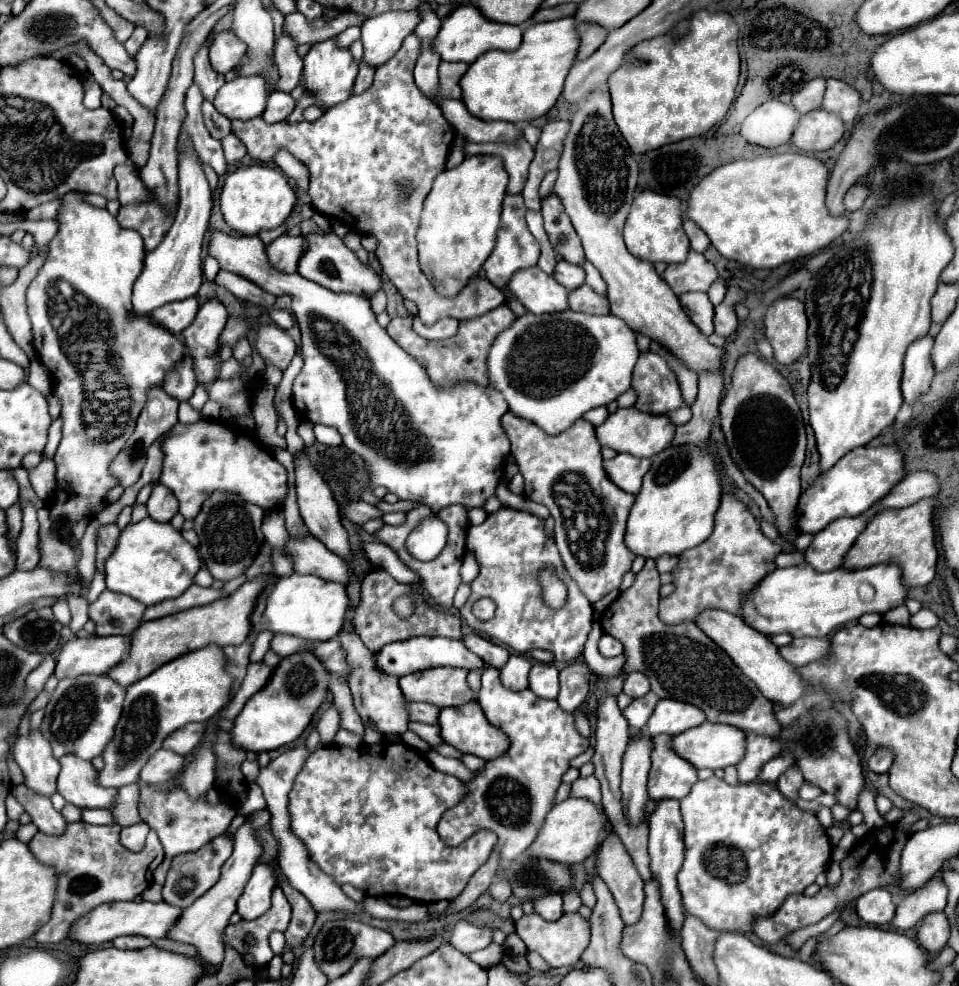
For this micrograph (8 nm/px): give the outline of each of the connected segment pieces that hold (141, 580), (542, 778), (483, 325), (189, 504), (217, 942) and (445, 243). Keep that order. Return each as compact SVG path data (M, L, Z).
M150 517L130 523L122 529L112 555L104 563L106 587L126 593L144 605L156 605L166 599L180 597L200 569L196 549L170 523L158 523Z
M486 667L482 673L482 689L478 693L486 717L510 737L510 749L486 763L476 779L468 783L468 795L462 805L444 813L438 833L446 845L456 847L466 841L476 829L492 829L502 845L502 859L516 859L536 839L536 833L552 809L552 799L568 769L568 761L588 749L588 737L582 737L574 727L574 715L564 713L556 701L536 697L530 689L510 691L500 683L498 671Z
M504 303L496 309L492 309L492 313L486 313L484 317L478 317L472 321L462 321L458 333L450 339L444 339L444 341L428 341L428 339L422 339L420 335L416 335L412 329L412 317L410 315L392 319L386 327L386 333L426 369L426 373L434 385L444 389L444 387L452 387L460 381L472 381L476 385L486 387L488 385L488 373L486 373L488 349L490 349L492 341L496 339L496 335L500 331L508 329L508 325L512 325L514 319L516 319L516 315Z
M202 419L192 425L178 423L160 443L164 449L160 483L180 501L184 519L194 519L214 491L236 493L244 501L270 511L280 507L286 497L286 469L260 445L250 433L234 433L232 427L224 427L218 419Z
M246 817L246 821L234 833L234 853L224 863L220 881L208 893L204 893L200 899L196 899L190 907L184 909L182 919L176 923L176 929L172 929L172 933L168 933L168 937L174 941L192 943L194 947L198 947L200 957L208 965L220 965L224 959L224 931L230 923L232 913L236 911L236 903L238 903L240 895L244 893L244 885L248 883L252 869L258 863L260 855L262 855L262 839L260 839L258 831L252 827L252 817Z
M490 155L466 157L458 167L444 169L436 177L432 191L424 199L416 241L420 267L438 295L456 297L492 253L506 185L508 173L504 173L502 161Z

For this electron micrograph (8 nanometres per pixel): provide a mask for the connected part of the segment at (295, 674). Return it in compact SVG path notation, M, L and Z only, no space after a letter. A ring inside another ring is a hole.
M300 649L284 657L274 669L274 675L266 683L266 687L260 689L256 695L252 695L244 705L242 713L236 717L232 739L236 739L236 743L246 751L254 753L272 751L292 743L304 733L314 713L328 697L328 685L330 685L330 671L322 661L318 661L312 649Z

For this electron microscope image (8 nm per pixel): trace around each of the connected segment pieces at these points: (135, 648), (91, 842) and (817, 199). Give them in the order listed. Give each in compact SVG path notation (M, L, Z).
M258 575L250 581L246 581L244 585L238 587L236 593L216 599L210 605L204 607L192 607L188 611L180 611L174 615L168 615L164 619L156 619L156 621L148 621L142 623L130 637L130 651L126 653L124 661L118 667L112 667L108 671L108 677L112 677L114 681L120 681L120 685L128 687L134 681L140 681L142 677L150 675L152 671L156 671L160 665L186 655L190 651L202 649L206 645L240 645L248 639L250 631L252 631L252 611L256 607L256 599L268 589L274 587L278 583L276 575Z
M84 821L68 823L64 833L58 837L44 835L40 831L34 835L28 847L38 857L38 861L52 865L58 875L58 895L56 895L52 919L48 921L48 925L40 927L34 941L60 943L68 937L74 921L90 913L94 907L110 901L132 901L152 885L152 871L164 859L164 851L160 849L160 841L156 833L152 831L148 833L146 847L140 853L132 853L126 847L122 847L118 835L120 835L120 827L116 823L98 827L98 825L88 825Z
M784 153L758 159L738 159L714 169L690 191L686 217L710 237L712 247L716 247L726 259L732 259L742 267L776 269L782 263L816 255L846 231L848 217L832 217L826 209L826 183L828 171L824 163L814 157Z

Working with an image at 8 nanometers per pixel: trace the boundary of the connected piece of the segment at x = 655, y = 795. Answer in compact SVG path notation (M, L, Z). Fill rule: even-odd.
M670 735L654 737L656 749L652 751L652 769L648 777L648 797L652 801L684 799L698 781L696 769L672 753L670 739Z

